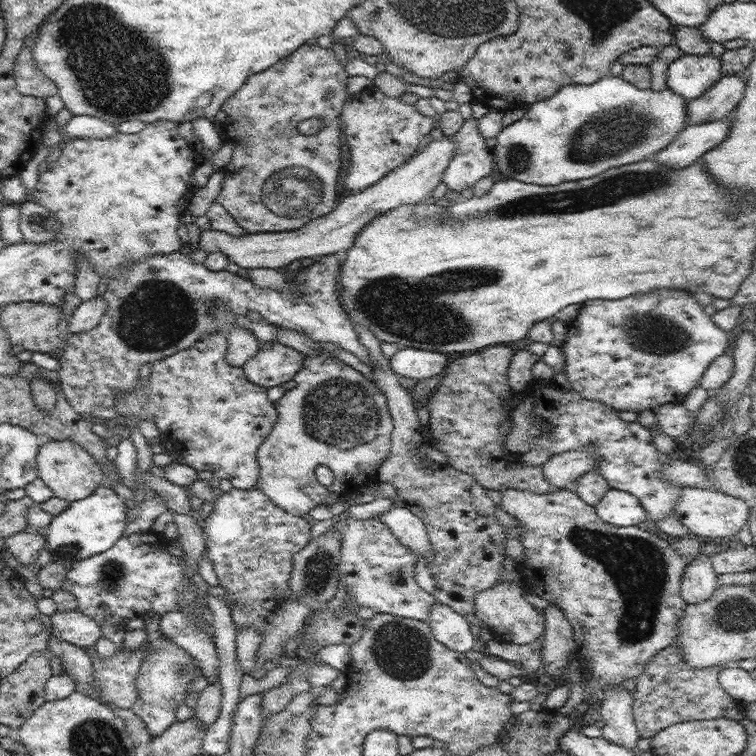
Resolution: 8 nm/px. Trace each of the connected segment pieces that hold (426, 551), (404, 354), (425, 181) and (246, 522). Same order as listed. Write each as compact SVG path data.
M407 506L393 507L380 520L386 523L394 536L407 546L418 558L433 558L433 548L429 541L426 525Z
M399 348L389 361L394 372L416 381L440 375L448 364L444 353L417 348Z
M438 134L423 150L416 152L404 165L392 170L378 183L346 196L342 202L336 204L332 212L307 222L300 229L274 233L247 233L240 237L209 229L201 232L197 249L205 250L208 254L216 251L223 252L229 256L231 262L248 269L277 269L296 259L321 257L339 252L345 254L354 246L358 233L366 229L366 224L370 224L377 216L404 205L418 205L418 203L430 201L430 194L442 183L444 172L455 150L453 136Z
M232 487L215 499L212 514L203 522L205 550L212 558L214 572L226 594L221 598L230 607L237 630L256 629L262 636L268 624L267 616L277 609L279 602L290 591L289 580L293 558L310 540L311 526L308 520L294 516L276 506L261 490L242 490Z

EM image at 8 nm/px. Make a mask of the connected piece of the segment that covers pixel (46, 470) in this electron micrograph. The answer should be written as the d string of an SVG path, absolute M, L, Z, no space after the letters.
M65 438L56 440L40 447L37 454L39 477L53 490L53 496L72 502L90 496L105 479L97 460L74 440Z

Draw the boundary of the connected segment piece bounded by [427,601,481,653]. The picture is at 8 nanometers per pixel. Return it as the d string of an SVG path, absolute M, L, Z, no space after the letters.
M436 601L431 606L430 616L427 623L431 626L433 637L450 650L468 653L468 650L477 649L481 645L478 636L472 634L472 630L470 630L470 625L466 621L466 618L462 617L461 614L458 614L458 612L452 609L451 606Z

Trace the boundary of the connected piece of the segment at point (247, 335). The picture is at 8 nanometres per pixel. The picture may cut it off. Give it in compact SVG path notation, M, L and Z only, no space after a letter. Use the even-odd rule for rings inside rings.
M233 328L227 335L225 359L228 364L242 367L258 350L260 342L249 328Z

